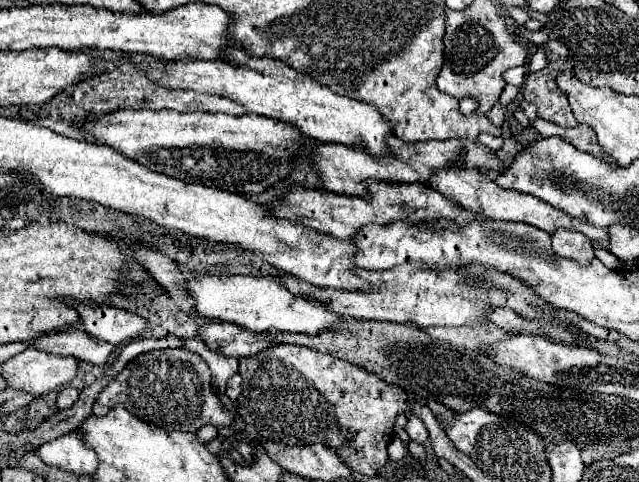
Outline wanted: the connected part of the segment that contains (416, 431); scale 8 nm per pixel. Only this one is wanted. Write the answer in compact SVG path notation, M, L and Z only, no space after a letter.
M410 416L410 418L408 418L406 432L408 432L410 440L414 440L414 442L418 442L418 444L426 444L426 440L428 440L428 430L426 430L426 426L422 424L422 420L418 420L416 416Z

